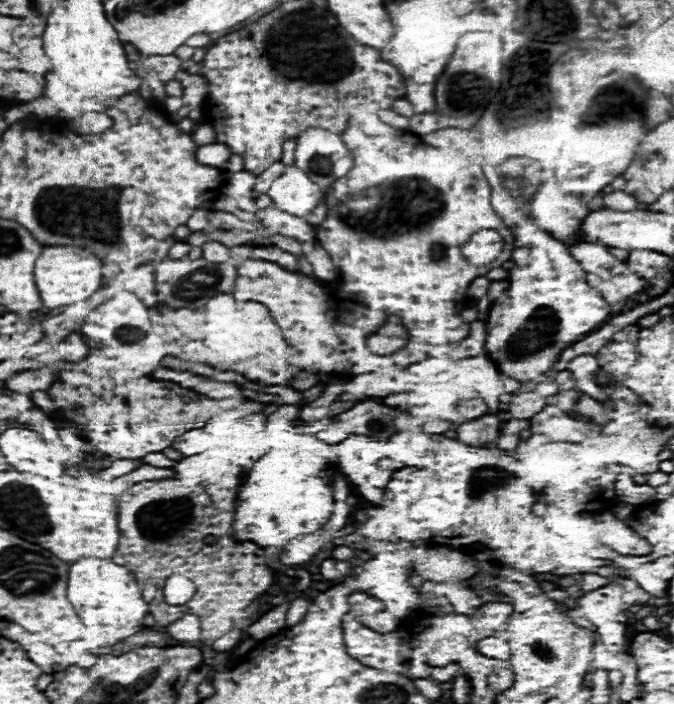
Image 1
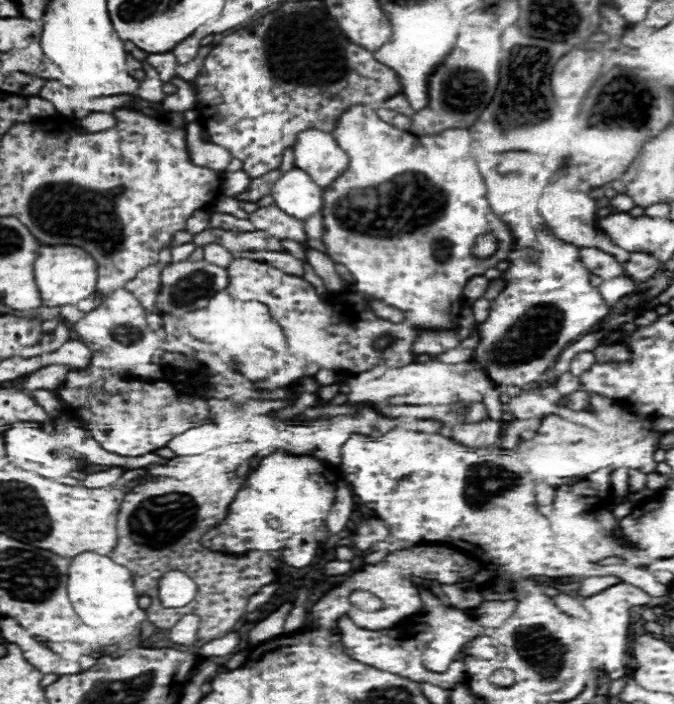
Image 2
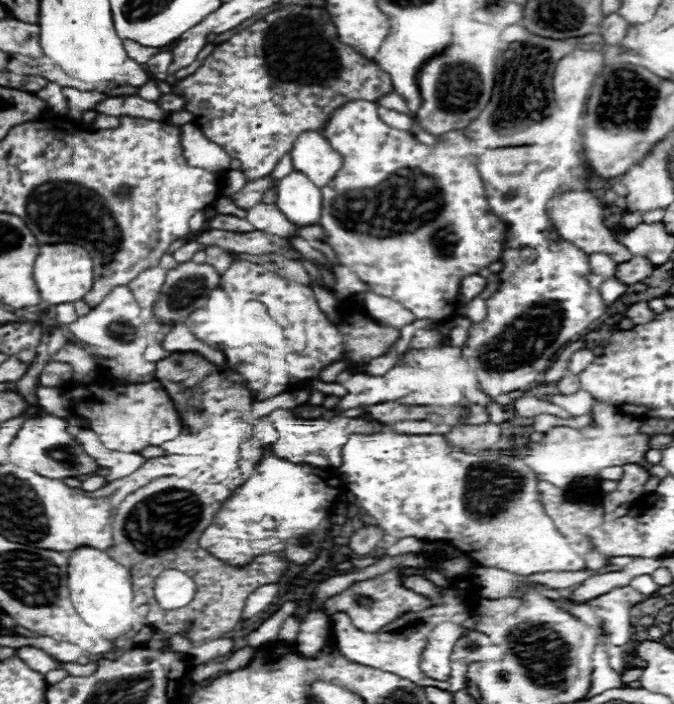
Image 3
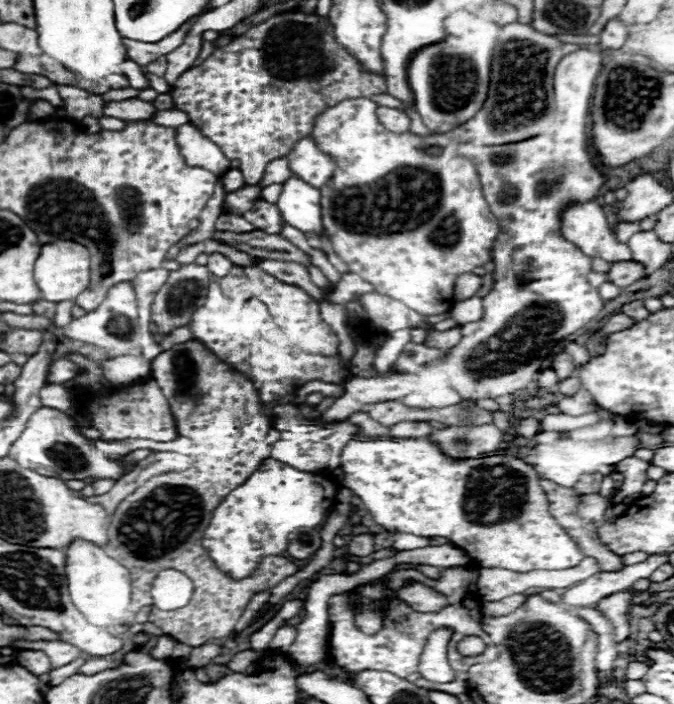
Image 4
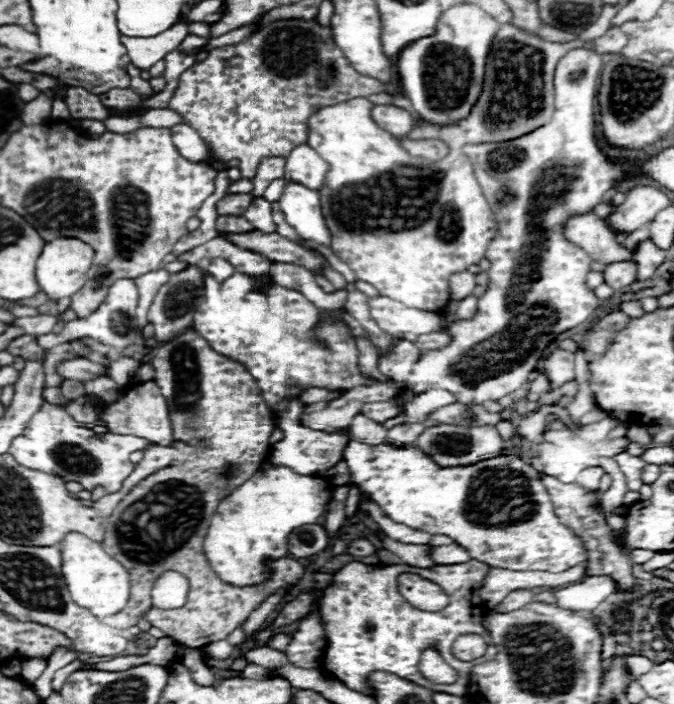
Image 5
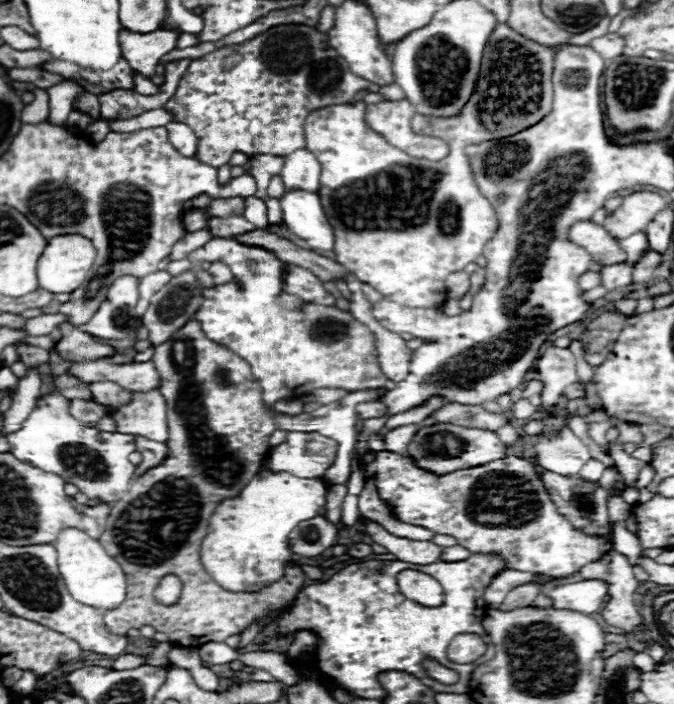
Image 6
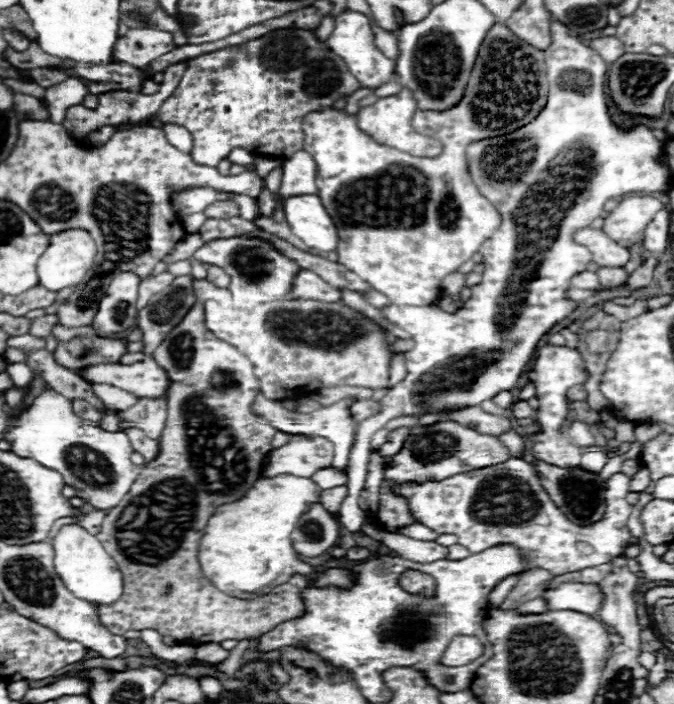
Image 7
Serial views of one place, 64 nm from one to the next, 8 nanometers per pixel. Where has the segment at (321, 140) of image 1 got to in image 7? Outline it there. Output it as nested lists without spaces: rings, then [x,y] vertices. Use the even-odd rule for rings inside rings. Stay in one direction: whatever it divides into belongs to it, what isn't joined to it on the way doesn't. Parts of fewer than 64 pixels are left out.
[[[304,150],[296,152],[296,156],[292,154],[284,158],[284,164],[282,164],[280,198],[298,196],[298,194],[318,194],[316,162]]]

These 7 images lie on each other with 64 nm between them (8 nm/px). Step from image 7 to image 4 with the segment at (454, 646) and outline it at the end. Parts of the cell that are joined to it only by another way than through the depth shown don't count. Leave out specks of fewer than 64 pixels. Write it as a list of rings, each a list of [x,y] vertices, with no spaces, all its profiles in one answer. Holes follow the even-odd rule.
[[[474,636],[464,638],[462,642],[458,642],[458,650],[460,650],[462,654],[466,654],[466,656],[470,656],[470,654],[472,654],[472,656],[482,654],[484,648],[486,648],[486,644],[484,644],[480,638],[474,638]]]

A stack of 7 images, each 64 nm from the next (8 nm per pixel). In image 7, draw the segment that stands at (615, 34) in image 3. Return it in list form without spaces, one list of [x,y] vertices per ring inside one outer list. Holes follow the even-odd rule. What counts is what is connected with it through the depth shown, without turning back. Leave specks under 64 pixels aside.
[[[604,36],[604,38],[596,38],[592,42],[588,42],[608,64],[616,62],[622,54],[624,54],[624,46],[616,36]]]

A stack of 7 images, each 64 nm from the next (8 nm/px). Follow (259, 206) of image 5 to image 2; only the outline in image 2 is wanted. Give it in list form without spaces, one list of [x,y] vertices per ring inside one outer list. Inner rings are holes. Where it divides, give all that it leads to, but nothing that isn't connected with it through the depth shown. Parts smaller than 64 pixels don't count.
[[[276,206],[258,208],[256,212],[250,214],[250,222],[258,230],[268,232],[270,236],[292,238],[292,240],[306,240],[304,222],[300,222],[296,218],[290,218],[288,214],[280,212],[280,208],[276,208]]]

